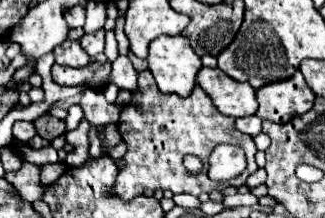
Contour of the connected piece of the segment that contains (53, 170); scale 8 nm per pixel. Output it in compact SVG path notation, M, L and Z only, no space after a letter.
M48 163L41 166L40 171L40 182L44 186L51 185L57 179L59 179L62 174L66 171L65 164L59 163Z

